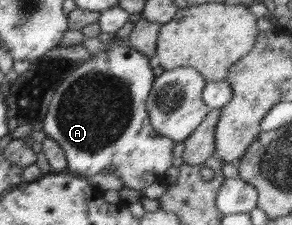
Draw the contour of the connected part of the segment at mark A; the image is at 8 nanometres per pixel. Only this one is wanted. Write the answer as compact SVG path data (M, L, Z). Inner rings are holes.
M115 36L104 43L106 51L92 54L58 85L48 104L48 113L42 118L43 130L65 153L69 173L90 178L107 168L122 181L125 188L136 193L154 182L166 181L171 177L175 141L161 137L150 125L145 102L155 79L152 73L154 62L149 56L134 50L128 38Z

